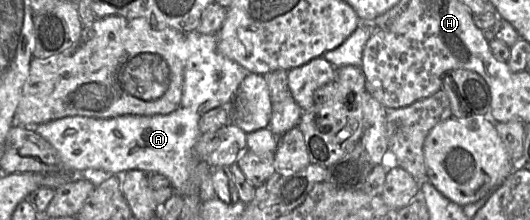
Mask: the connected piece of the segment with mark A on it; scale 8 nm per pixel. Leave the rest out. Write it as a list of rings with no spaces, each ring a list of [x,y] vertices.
[[[196,30],[189,31],[185,34],[185,42],[188,47],[188,57],[186,60],[185,68],[184,68],[184,81],[183,81],[183,93],[180,101],[180,105],[176,110],[169,114],[164,115],[120,115],[111,118],[94,118],[94,117],[83,117],[83,116],[67,116],[55,120],[51,120],[45,123],[40,123],[36,126],[32,126],[35,128],[35,132],[45,138],[58,152],[62,170],[63,171],[84,171],[86,169],[95,169],[98,171],[105,171],[114,176],[121,176],[123,173],[130,170],[141,170],[148,174],[159,173],[166,176],[176,193],[181,195],[187,194],[187,181],[190,177],[192,168],[200,161],[194,155],[194,146],[201,136],[201,132],[199,129],[199,120],[203,114],[210,111],[216,107],[228,107],[231,114],[231,105],[234,95],[242,82],[242,80],[249,73],[244,67],[239,65],[238,63],[228,59],[223,56],[217,49],[217,34],[202,34]]]

